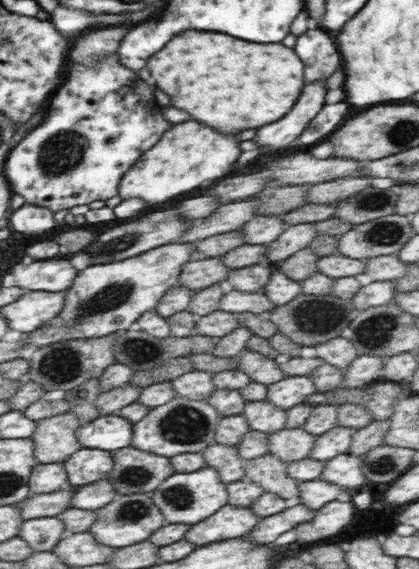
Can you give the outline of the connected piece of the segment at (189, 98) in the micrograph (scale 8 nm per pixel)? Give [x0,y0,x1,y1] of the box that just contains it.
[149,31,305,133]

